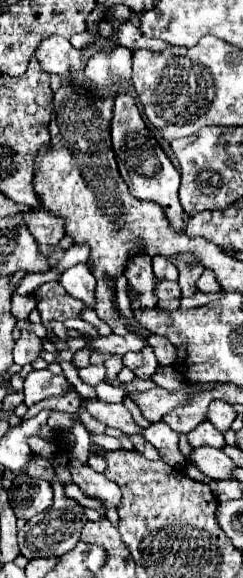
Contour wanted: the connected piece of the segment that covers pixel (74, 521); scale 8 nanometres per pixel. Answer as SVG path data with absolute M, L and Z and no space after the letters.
M61 463L55 467L55 481L53 485L53 507L45 509L45 513L39 513L37 517L29 519L23 529L19 529L19 549L21 555L27 559L39 559L39 557L61 557L69 549L77 545L77 539L81 535L81 529L85 527L85 515L83 509L77 513L77 501L65 495L65 483L71 483L71 475L67 471L67 463Z

